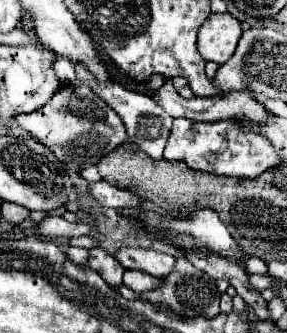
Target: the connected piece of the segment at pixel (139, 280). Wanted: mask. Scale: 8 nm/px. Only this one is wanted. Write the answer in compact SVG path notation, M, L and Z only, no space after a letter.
M128 269L128 271L124 271L124 281L122 283L126 287L130 287L134 293L140 295L140 293L144 293L148 289L158 287L162 281L156 279L156 277L152 277L152 275L148 275L148 273L140 273L136 269Z

